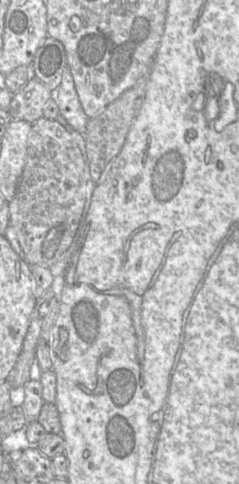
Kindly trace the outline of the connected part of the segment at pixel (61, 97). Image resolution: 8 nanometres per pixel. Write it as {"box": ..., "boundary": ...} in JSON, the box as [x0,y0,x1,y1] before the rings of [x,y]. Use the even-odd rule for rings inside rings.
{"box":[52,67,89,137],"boundary":[[[69,67],[65,69],[61,84],[56,91],[52,92],[52,97],[59,107],[60,115],[85,137],[89,118],[80,103]]]}

